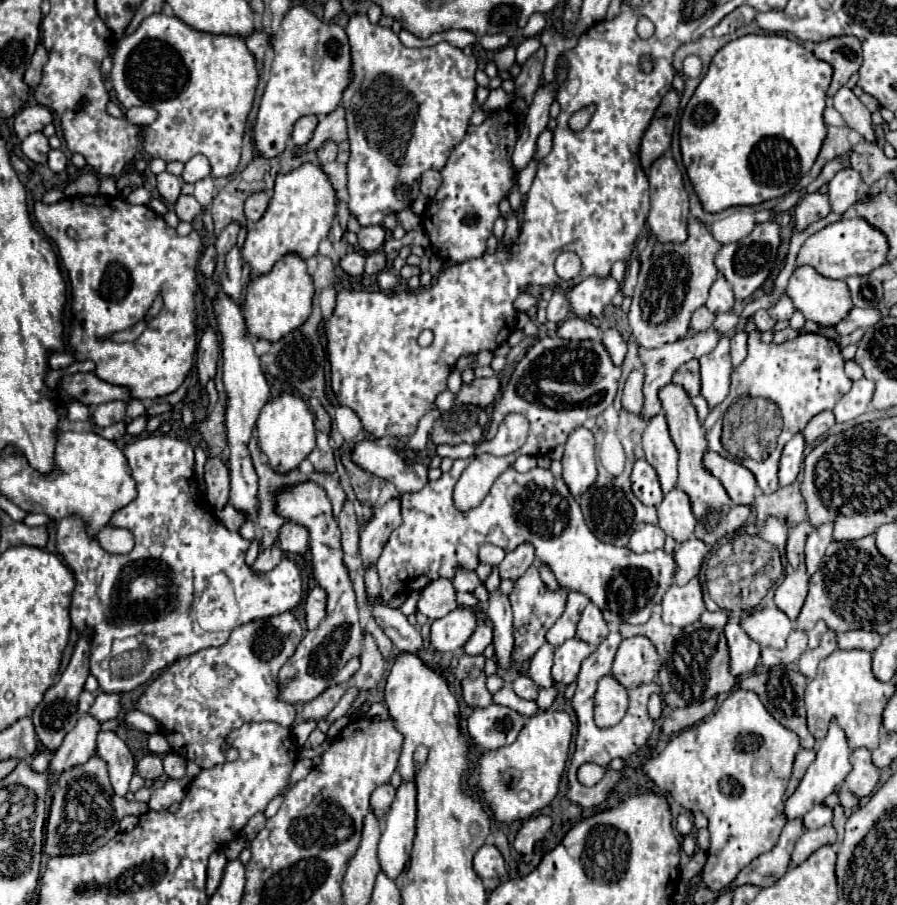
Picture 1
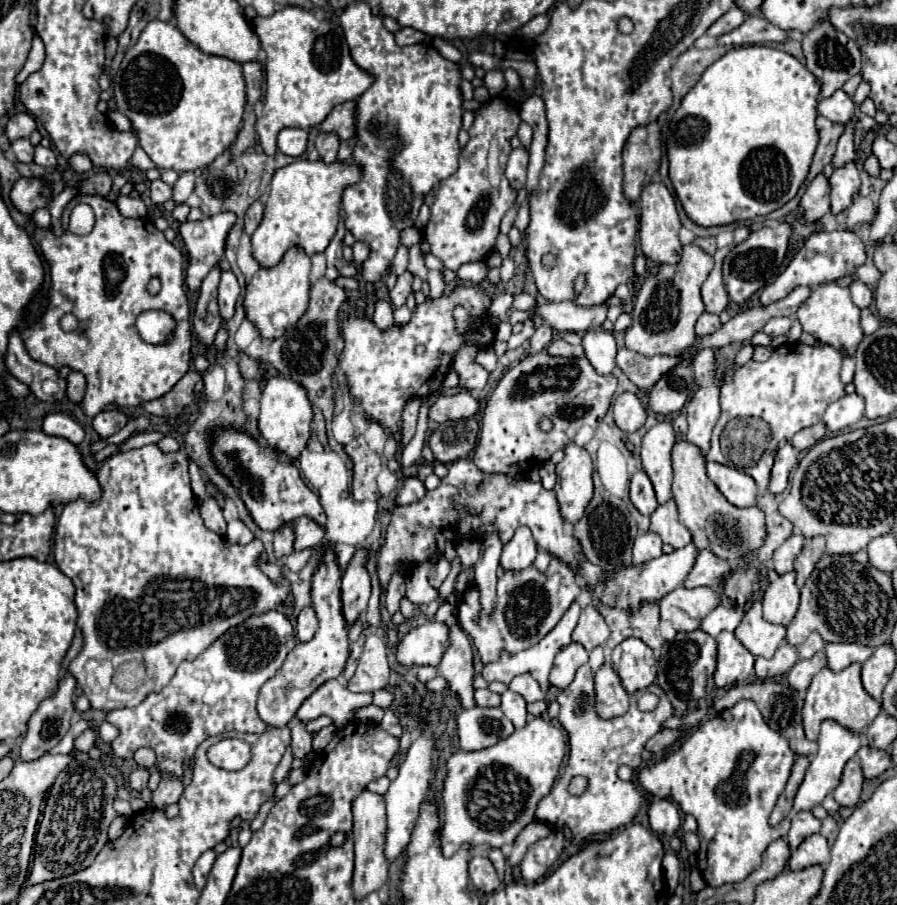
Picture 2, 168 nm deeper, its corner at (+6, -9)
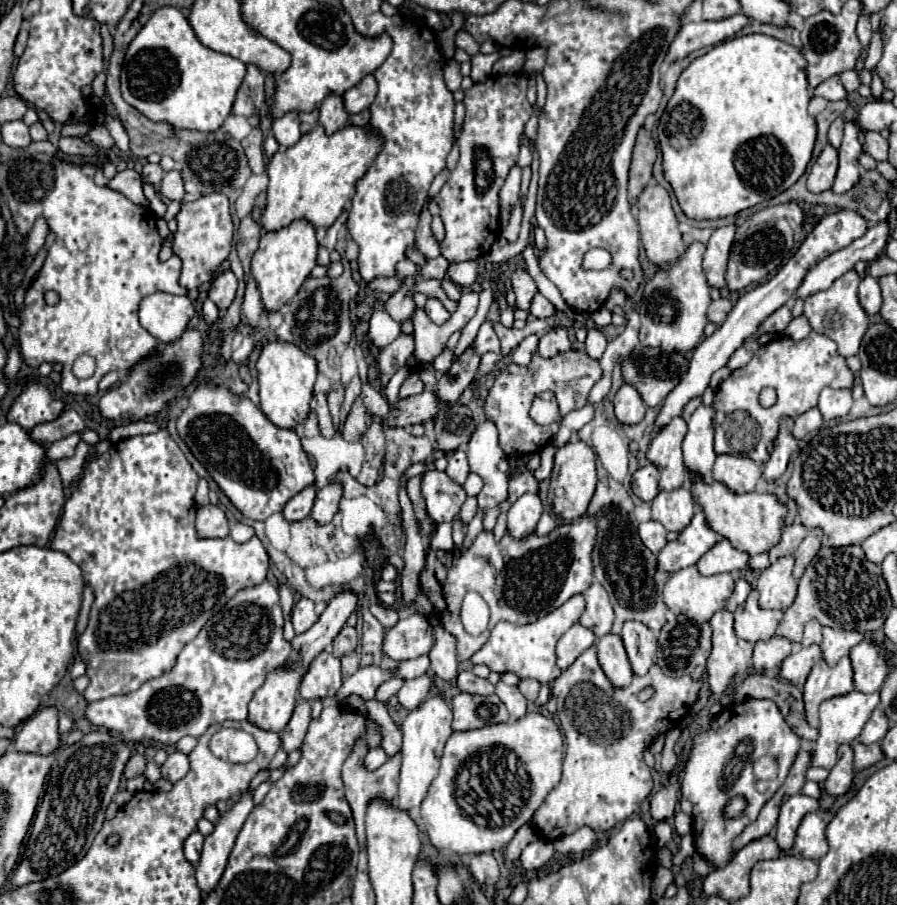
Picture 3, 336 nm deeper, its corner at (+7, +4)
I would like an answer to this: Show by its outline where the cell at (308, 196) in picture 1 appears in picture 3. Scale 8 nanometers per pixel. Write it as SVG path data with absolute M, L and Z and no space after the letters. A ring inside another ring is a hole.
M346 125L334 135L326 135L322 127L316 127L314 131L302 135L296 145L278 151L268 161L270 185L260 225L266 231L278 231L296 219L306 219L314 225L314 229L328 229L338 219L344 205L352 199L354 183L374 163L380 145L382 143L372 129Z

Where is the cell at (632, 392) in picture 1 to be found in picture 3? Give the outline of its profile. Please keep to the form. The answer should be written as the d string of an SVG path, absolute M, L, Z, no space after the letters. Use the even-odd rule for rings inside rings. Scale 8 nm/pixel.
M624 383L618 389L612 403L614 403L614 411L616 411L618 421L632 425L632 423L638 423L638 421L644 419L646 405L642 403L642 397L638 395L638 391L634 387L630 387L628 383Z

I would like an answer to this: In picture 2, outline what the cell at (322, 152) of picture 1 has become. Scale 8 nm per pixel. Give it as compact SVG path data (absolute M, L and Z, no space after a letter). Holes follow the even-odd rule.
M319 132L317 140L315 140L317 152L319 152L319 156L321 156L323 162L335 162L339 144L341 142L339 142L339 136L335 132Z

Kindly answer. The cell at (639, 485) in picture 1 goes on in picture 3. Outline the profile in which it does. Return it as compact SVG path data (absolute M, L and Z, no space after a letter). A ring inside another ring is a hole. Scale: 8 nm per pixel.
M652 463L640 467L632 475L634 495L638 495L642 501L652 501L658 495L658 475L660 475L660 471Z

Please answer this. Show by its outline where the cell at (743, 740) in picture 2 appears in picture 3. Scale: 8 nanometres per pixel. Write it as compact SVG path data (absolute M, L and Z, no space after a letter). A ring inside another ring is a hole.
M744 699L742 703L734 703L718 713L706 729L700 729L696 733L682 771L682 797L694 805L692 835L696 851L710 859L716 869L722 869L726 867L726 863L730 863L730 859L734 857L734 839L750 823L754 823L764 803L784 783L798 749L800 737L792 733L778 707L768 699ZM762 755L770 755L778 761L778 777L764 793L756 791L752 775L752 763ZM732 797L744 797L748 803L738 819L724 815L724 809Z

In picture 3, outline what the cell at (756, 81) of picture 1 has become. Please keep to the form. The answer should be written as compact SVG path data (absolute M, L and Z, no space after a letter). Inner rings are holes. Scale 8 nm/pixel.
M742 35L742 37L734 37L728 39L716 47L712 47L706 55L694 59L680 75L676 91L672 95L672 99L668 101L668 125L666 125L666 133L660 133L660 147L662 147L662 159L664 159L664 177L668 179L668 183L672 185L676 199L682 207L682 211L690 217L690 219L718 219L718 217L728 217L728 215L736 215L742 209L754 207L762 201L768 201L776 195L780 195L782 191L786 191L788 187L792 187L800 175L806 171L806 165L812 157L812 149L814 149L814 141L816 141L817 127L816 119L808 113L808 103L810 103L810 91L808 91L808 79L806 79L806 59L802 57L802 53L768 35ZM670 137L692 137L692 143L688 141L688 145L682 147L674 147L670 143Z

